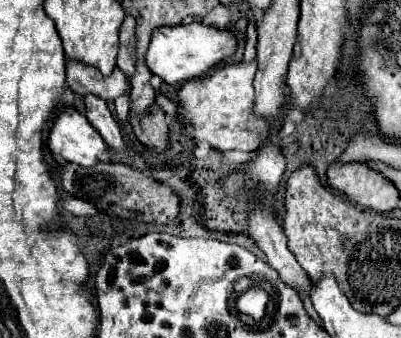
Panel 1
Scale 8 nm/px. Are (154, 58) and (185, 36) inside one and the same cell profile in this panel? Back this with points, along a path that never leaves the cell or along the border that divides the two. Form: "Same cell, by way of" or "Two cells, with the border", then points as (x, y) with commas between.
Same cell, by way of (168, 44)

